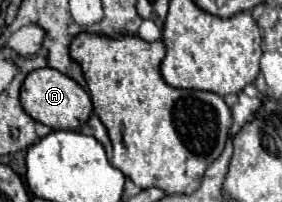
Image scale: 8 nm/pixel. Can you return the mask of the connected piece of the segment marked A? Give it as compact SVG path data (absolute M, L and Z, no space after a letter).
M51 67L35 69L25 77L21 85L21 105L25 113L31 115L35 121L51 129L71 129L71 131L77 131L89 119L93 109L87 91L79 83L75 83L73 79Z

